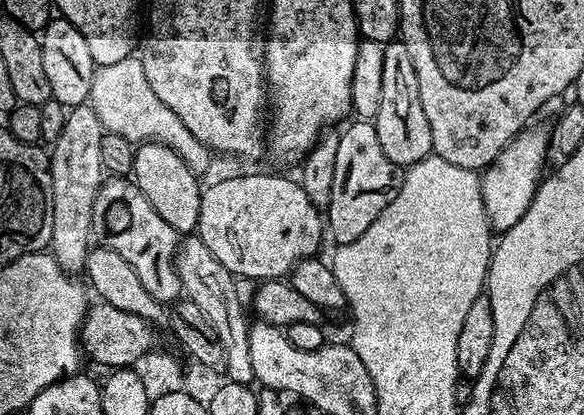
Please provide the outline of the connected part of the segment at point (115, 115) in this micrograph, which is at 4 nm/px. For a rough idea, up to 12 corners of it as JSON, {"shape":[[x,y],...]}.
{"shape":[[140,57],[97,66],[101,129],[158,142],[201,176],[211,151],[155,96]]}

